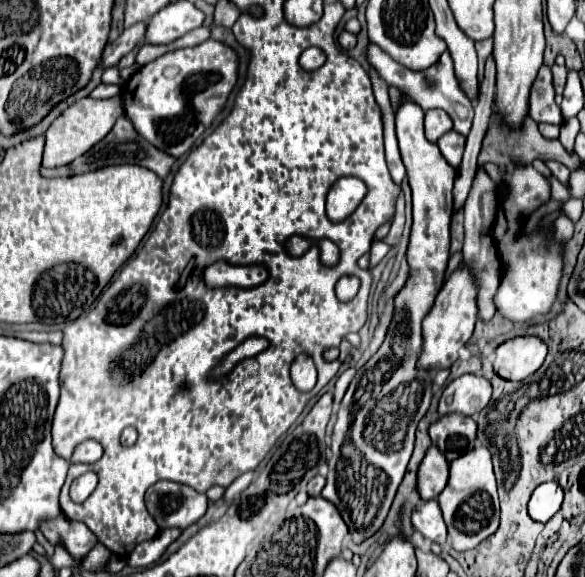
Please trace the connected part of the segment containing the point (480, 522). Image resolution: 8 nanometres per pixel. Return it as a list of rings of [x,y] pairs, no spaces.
[[[487,447],[471,449],[471,453],[465,453],[463,457],[457,457],[449,463],[449,481],[437,501],[447,525],[449,543],[455,551],[475,549],[481,541],[495,533],[499,527],[499,499],[491,453]]]

